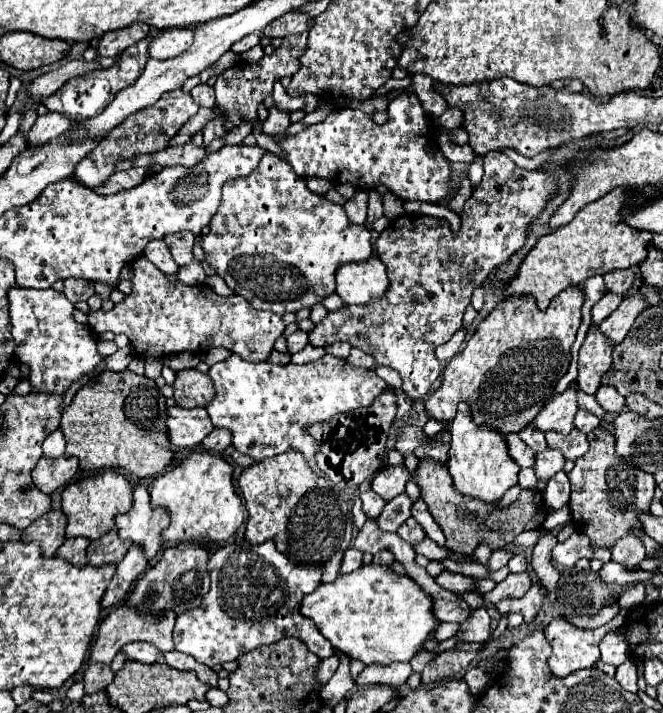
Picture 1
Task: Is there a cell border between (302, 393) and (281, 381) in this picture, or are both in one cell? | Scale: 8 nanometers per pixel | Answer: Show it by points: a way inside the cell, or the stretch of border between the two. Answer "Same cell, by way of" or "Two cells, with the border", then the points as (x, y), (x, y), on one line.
Same cell, by way of (289, 391)

